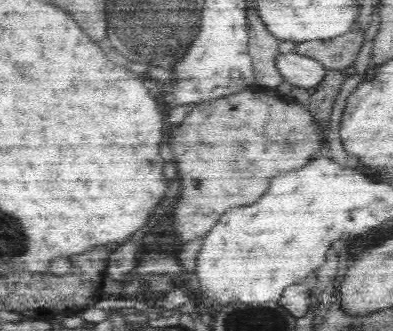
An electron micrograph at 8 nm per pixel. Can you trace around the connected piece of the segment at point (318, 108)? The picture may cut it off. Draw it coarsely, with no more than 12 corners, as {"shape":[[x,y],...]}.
{"shape":[[325,74],[310,91],[308,114],[318,130],[318,149],[327,149],[330,114],[340,84],[349,76]]}

